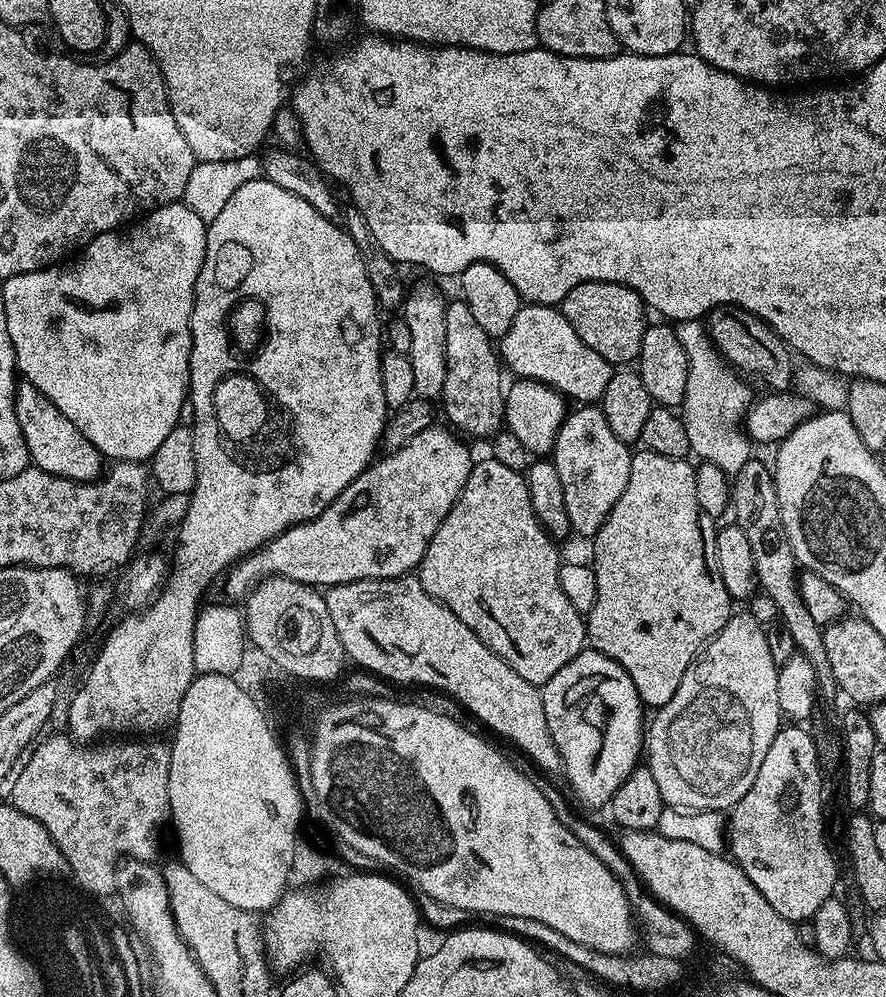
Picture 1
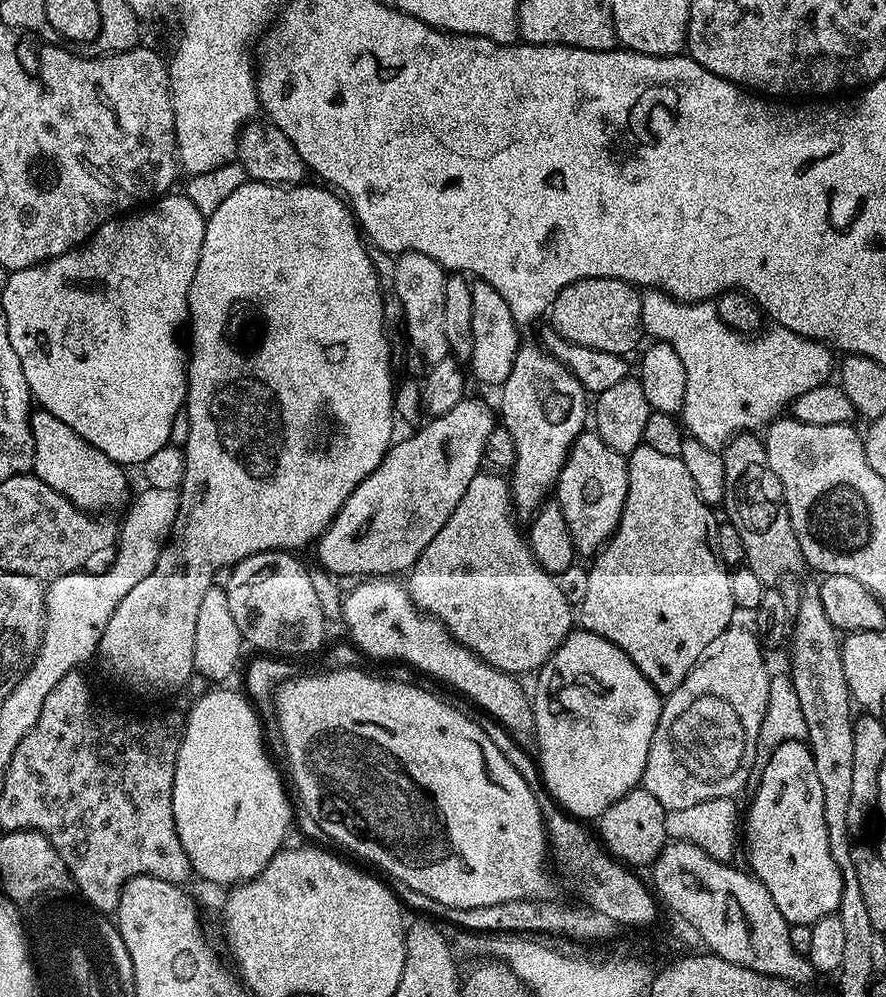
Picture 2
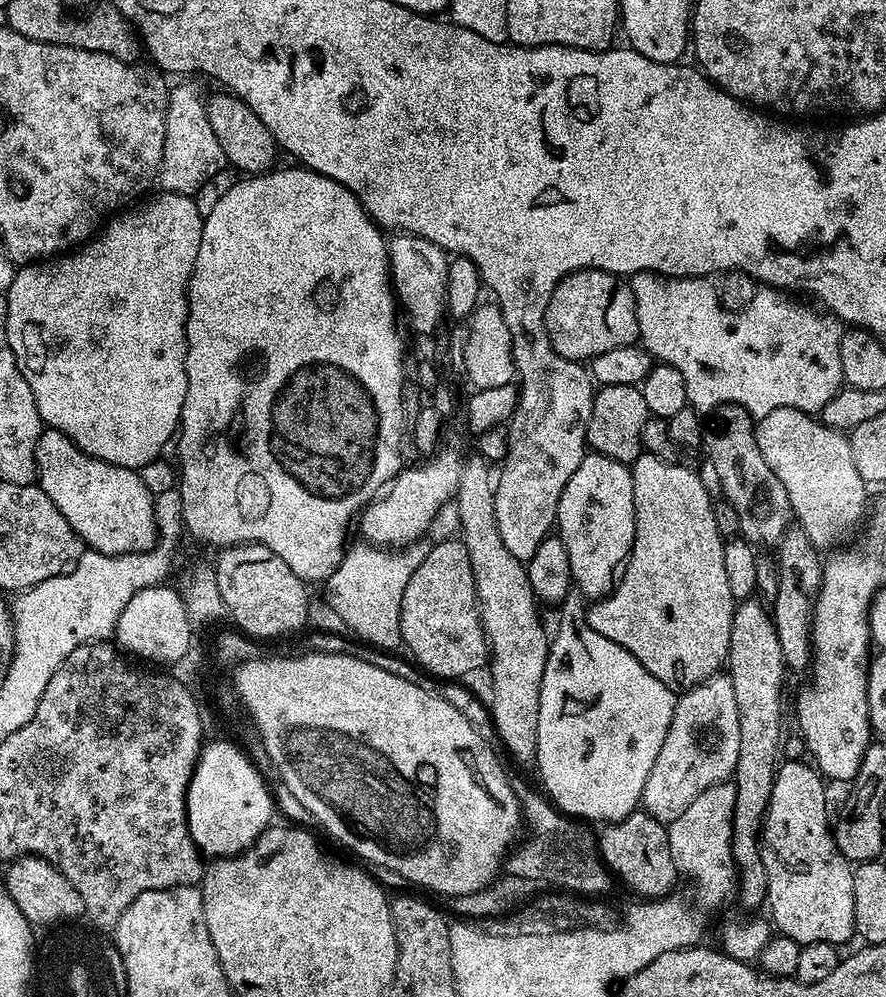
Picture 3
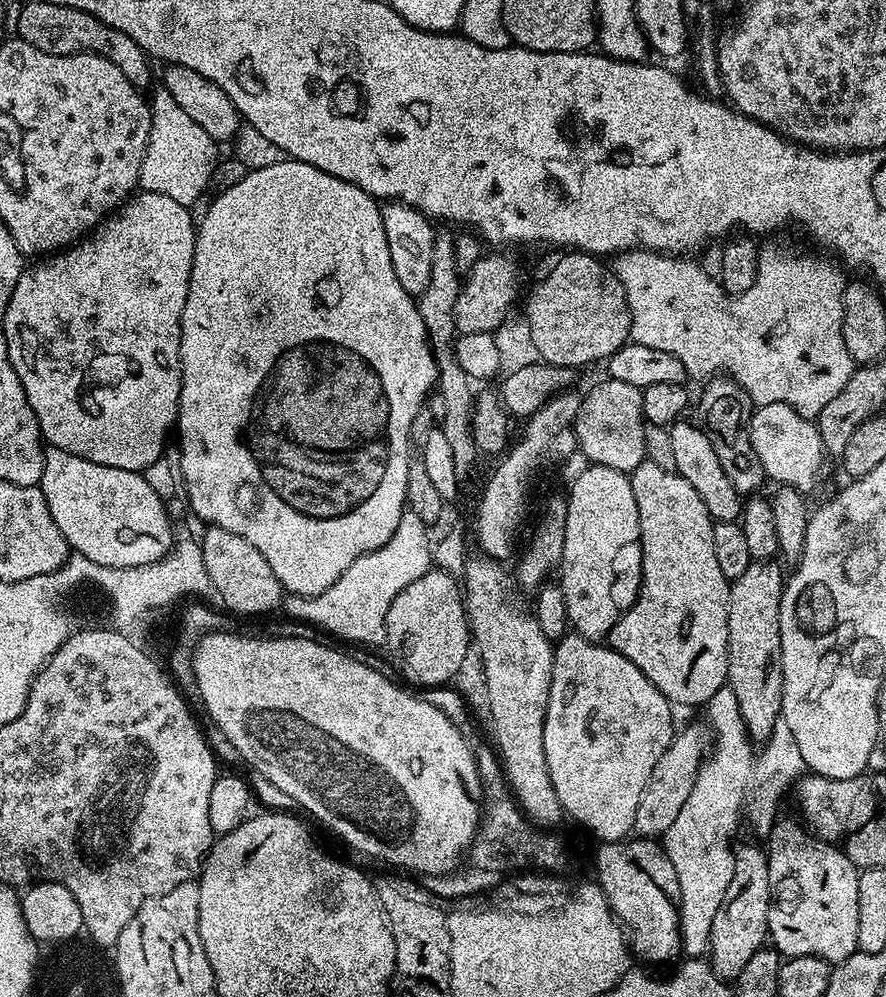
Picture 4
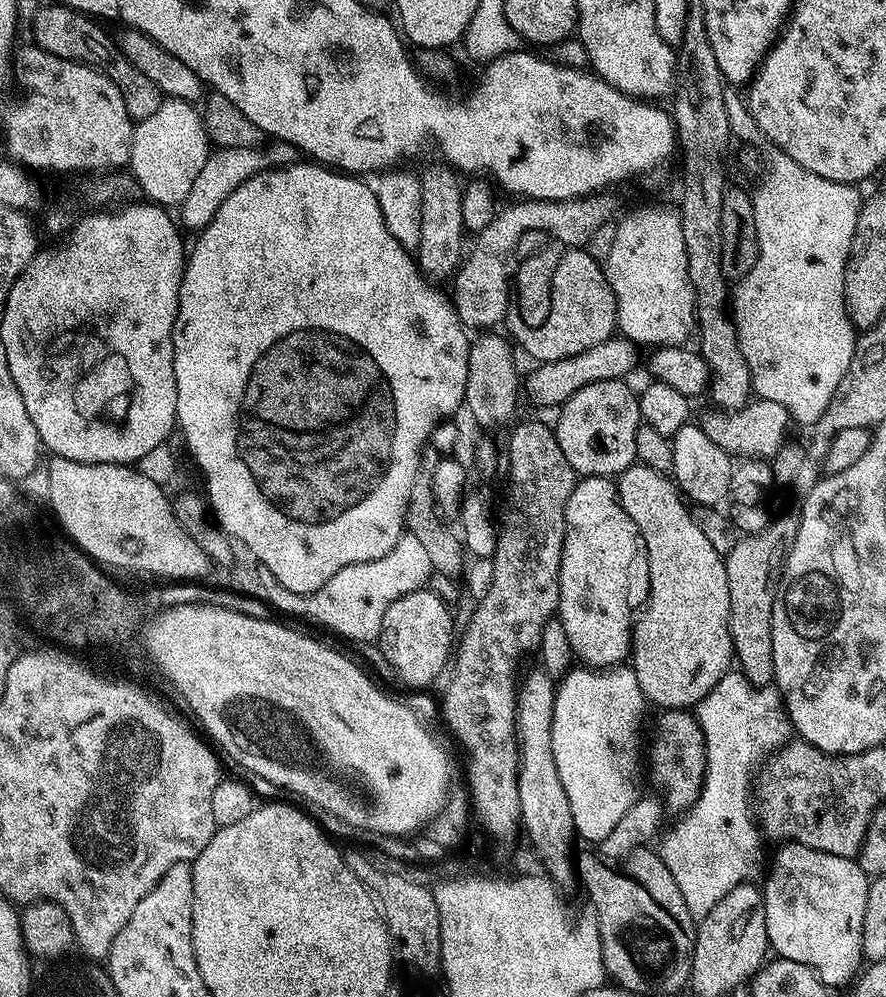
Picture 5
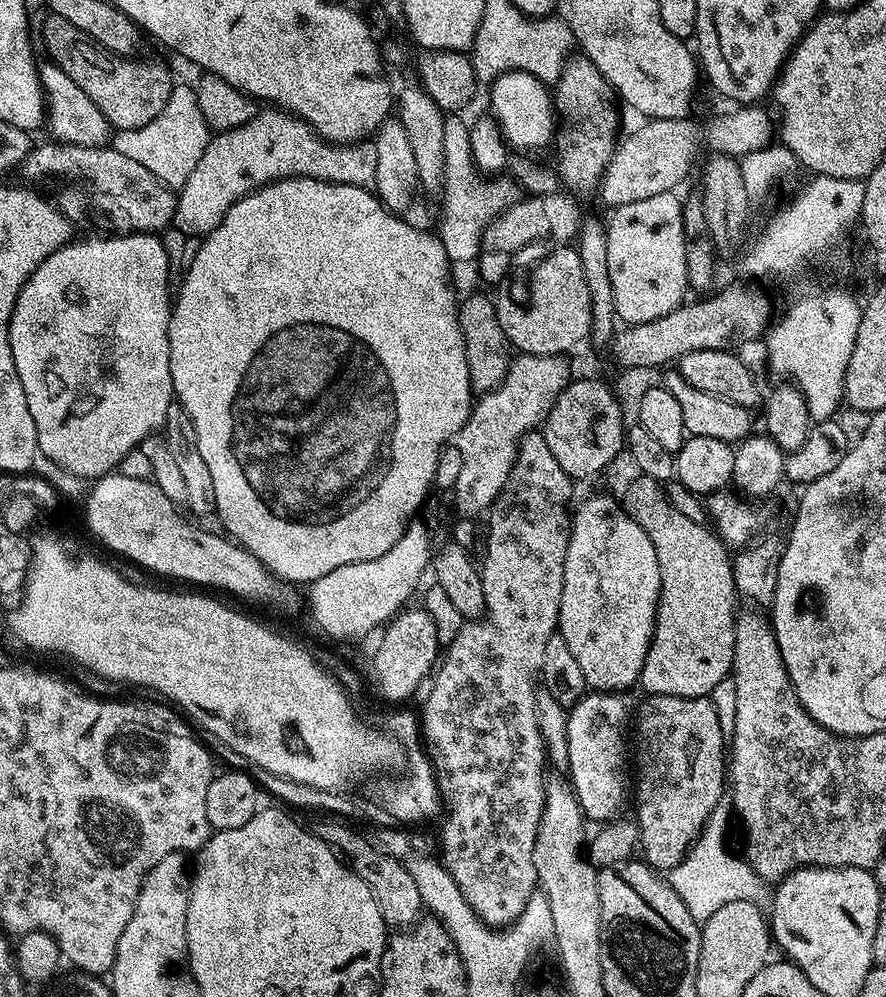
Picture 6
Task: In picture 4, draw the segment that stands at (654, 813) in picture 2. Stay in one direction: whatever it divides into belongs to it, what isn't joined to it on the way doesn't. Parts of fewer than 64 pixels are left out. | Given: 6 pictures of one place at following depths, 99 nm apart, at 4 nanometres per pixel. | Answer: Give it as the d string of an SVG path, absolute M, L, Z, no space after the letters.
M652 838L632 839L599 845L594 880L627 934L633 957L664 964L682 952L678 874L674 874L671 855L663 843Z

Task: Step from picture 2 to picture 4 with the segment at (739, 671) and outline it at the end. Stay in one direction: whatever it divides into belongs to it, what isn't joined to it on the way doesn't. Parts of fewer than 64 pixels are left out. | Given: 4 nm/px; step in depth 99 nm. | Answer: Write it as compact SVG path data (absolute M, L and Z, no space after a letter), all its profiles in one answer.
M707 727L684 728L673 735L670 746L662 758L658 758L658 766L654 766L654 774L650 774L650 782L646 782L646 790L642 790L642 799L638 802L638 814L634 814L635 831L644 838L662 838L666 830L670 830L674 818L682 810L686 798L690 798L690 790L694 786L694 778L700 770L702 761L710 748L710 732Z

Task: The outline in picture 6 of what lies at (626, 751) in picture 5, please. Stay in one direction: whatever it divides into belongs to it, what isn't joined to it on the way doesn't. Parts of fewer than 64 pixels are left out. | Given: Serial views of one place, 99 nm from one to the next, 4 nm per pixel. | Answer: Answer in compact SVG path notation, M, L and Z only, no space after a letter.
M589 691L580 697L577 704L573 704L567 713L566 740L569 743L569 762L567 775L572 775L570 785L580 803L580 808L589 821L600 820L608 822L617 815L616 812L624 804L624 795L630 792L630 772L624 769L624 763L629 763L630 752L624 749L624 735L630 732L630 708L624 701L625 697L619 692Z

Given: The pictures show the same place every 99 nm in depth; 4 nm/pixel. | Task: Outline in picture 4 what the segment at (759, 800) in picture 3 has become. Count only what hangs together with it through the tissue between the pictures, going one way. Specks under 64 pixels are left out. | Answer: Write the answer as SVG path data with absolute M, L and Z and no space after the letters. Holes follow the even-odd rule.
M754 562L746 570L746 574L742 574L742 578L731 581L728 590L728 678L726 684L727 687L734 690L734 696L738 698L738 708L742 710L744 725L746 726L748 735L753 738L766 738L774 730L774 722L781 719L782 662L780 661L780 599L784 593L786 576L785 573L780 573L779 567L781 568L781 565L776 562ZM739 843L733 847L733 858L734 873L727 896L714 916L708 942L709 963L723 980L735 979L768 938L770 874L767 853L761 847Z

